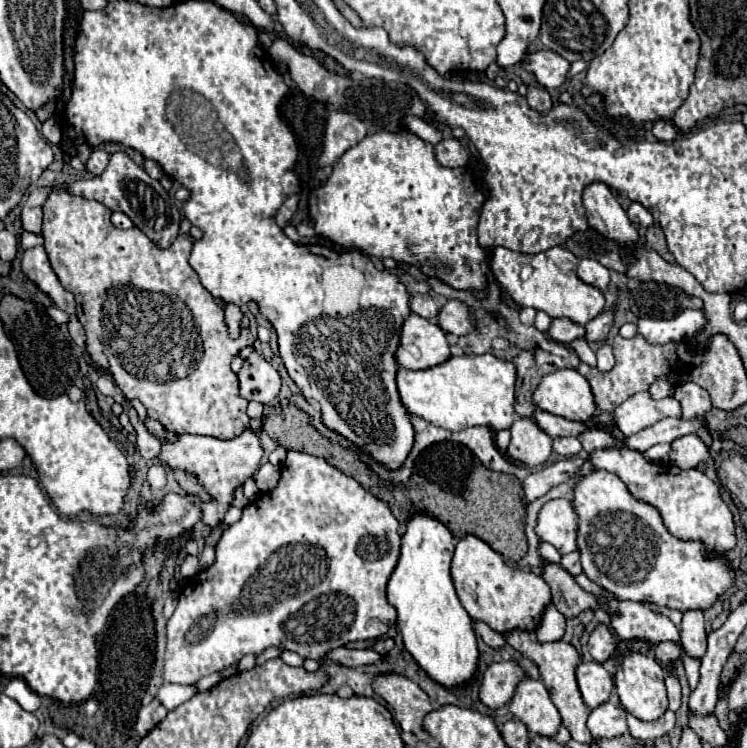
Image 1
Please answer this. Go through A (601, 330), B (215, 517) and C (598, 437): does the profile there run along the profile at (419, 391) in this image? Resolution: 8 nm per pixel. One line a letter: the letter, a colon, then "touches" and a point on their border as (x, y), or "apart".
A: apart
B: apart
C: apart

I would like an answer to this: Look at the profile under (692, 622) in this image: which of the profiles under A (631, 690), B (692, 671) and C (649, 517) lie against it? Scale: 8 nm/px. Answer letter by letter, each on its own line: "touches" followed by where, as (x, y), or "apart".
A: apart
B: touches (689, 657)
C: touches (693, 609)

